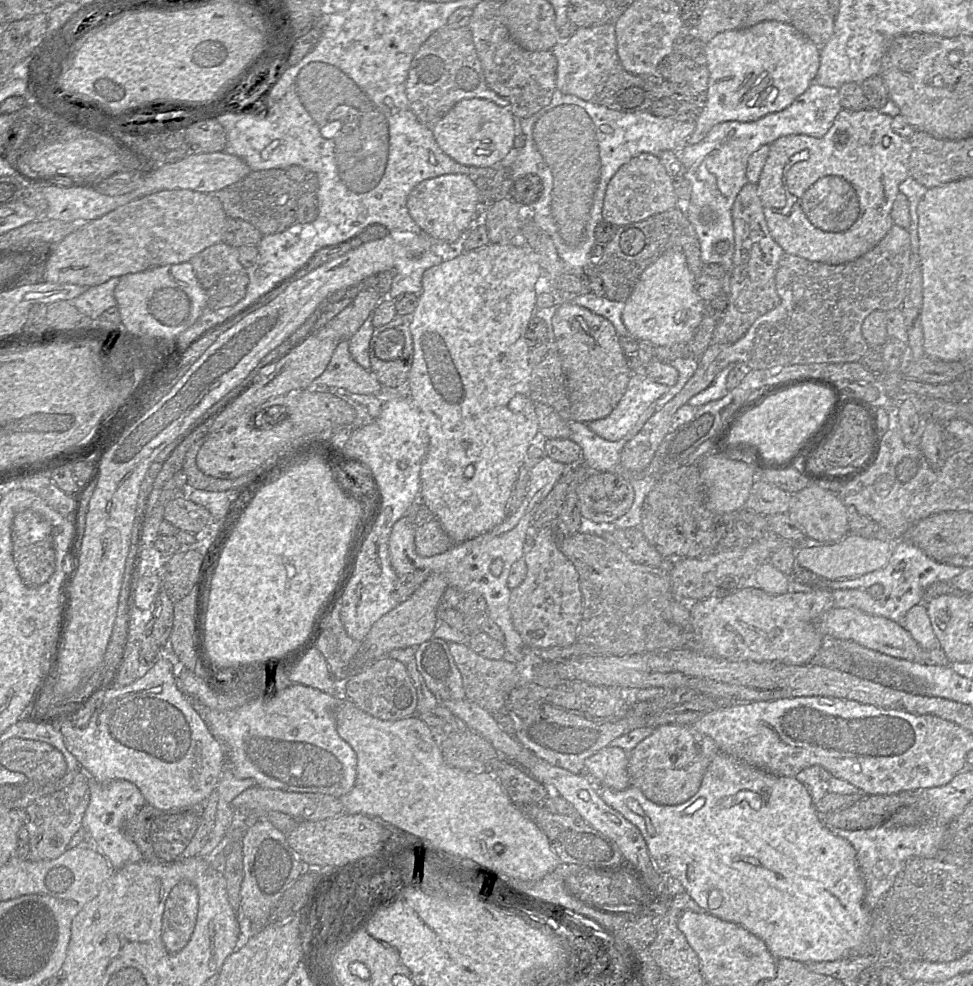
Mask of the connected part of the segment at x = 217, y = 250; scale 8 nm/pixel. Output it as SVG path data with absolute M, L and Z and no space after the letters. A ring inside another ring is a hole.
M219 242L196 254L188 262L192 264L195 276L207 295L208 308L216 310L234 306L245 297L249 277L239 262L237 247Z

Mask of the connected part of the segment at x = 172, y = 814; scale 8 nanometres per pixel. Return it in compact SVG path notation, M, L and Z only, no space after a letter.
M217 791L191 806L159 810L145 804L132 817L124 821L123 832L140 849L143 859L159 865L170 865L197 856L211 837L218 804Z

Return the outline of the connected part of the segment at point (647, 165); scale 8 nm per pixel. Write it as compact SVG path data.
M642 153L622 165L609 181L604 197L602 218L603 221L612 225L624 226L680 205L671 183L671 177L661 164L659 157L650 153Z

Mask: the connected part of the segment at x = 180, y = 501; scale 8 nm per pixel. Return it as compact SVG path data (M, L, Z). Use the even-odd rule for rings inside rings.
M184 493L165 505L164 520L178 530L199 534L211 522L211 514L205 507L189 500Z

